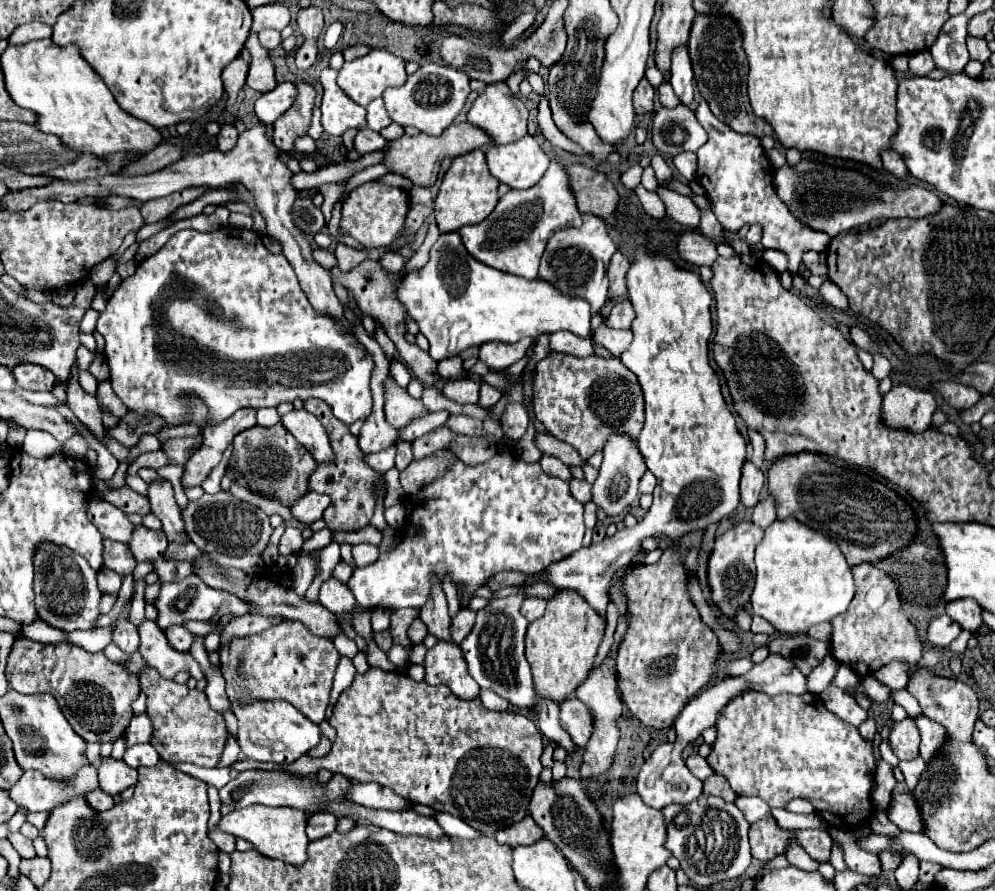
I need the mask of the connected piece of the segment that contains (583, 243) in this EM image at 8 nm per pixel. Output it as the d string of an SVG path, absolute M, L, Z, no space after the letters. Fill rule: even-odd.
M585 213L581 227L561 229L549 239L543 259L541 259L539 277L547 279L549 283L553 283L559 291L567 295L587 299L591 303L591 311L599 313L601 307L607 303L607 289L609 289L607 265L615 251L617 247L609 239L605 223L599 217Z

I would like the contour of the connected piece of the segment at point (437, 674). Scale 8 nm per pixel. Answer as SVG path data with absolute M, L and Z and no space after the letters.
M437 641L425 655L425 681L429 685L447 685L459 699L475 699L479 685L471 679L467 663L457 645Z

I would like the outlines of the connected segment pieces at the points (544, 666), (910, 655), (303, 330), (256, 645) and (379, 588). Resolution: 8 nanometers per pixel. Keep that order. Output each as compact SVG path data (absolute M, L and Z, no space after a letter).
M561 591L547 601L545 615L527 627L525 655L531 663L533 687L537 699L551 699L561 703L573 697L575 689L589 675L599 643L603 639L605 621L577 591Z
M869 563L853 567L855 577L855 597L843 615L837 615L833 623L831 653L839 663L849 665L861 677L871 675L885 663L893 659L903 659L907 663L917 663L921 659L921 641L917 639L917 627L905 617L895 581L887 577L881 569Z
M233 227L217 229L213 233L199 233L193 229L177 231L153 257L139 263L133 277L127 277L117 287L115 295L107 301L105 311L99 315L97 331L103 335L103 339L107 343L105 359L111 367L109 381L111 381L117 397L125 403L125 407L129 411L139 413L139 415L161 417L167 427L179 427L179 425L191 423L191 407L187 405L185 397L187 399L189 397L203 399L203 403L209 409L209 413L207 413L209 425L221 423L223 419L231 417L237 409L243 409L243 407L251 407L251 409L277 407L283 401L293 403L295 399L325 401L331 407L333 415L347 427L359 419L367 419L373 409L373 397L371 397L371 387L369 387L371 371L375 367L373 357L365 349L361 349L351 337L347 337L347 331L341 327L339 321L335 321L331 315L319 313L311 307L311 303L307 301L307 295L301 291L301 285L297 281L297 275L295 275L291 263L283 255L273 255L271 251L267 251L265 245L257 239L257 233L253 233L253 231L239 231Z
M283 621L271 629L237 637L219 647L221 675L227 681L227 697L237 703L285 699L315 723L325 719L333 675L341 655L331 639L311 635L299 621Z
M495 453L489 461L473 467L455 461L441 477L427 483L417 493L405 495L401 503L405 507L405 525L415 527L405 533L413 535L401 535L393 551L381 553L375 563L363 569L355 569L347 581L355 603L363 609L421 609L431 597L433 577L443 581L445 575L449 575L455 585L463 585L469 597L475 597L475 591L501 571L533 575L573 551L579 551L585 533L583 503L573 499L569 483L547 475L539 463L525 463L515 453Z

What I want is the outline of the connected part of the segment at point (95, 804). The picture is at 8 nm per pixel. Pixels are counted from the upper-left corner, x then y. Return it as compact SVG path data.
M97 789L97 791L89 793L89 795L87 795L87 803L89 803L89 807L91 807L91 809L95 809L97 813L107 811L107 809L111 809L111 807L113 807L113 799L111 799L107 793L103 793L101 789Z

